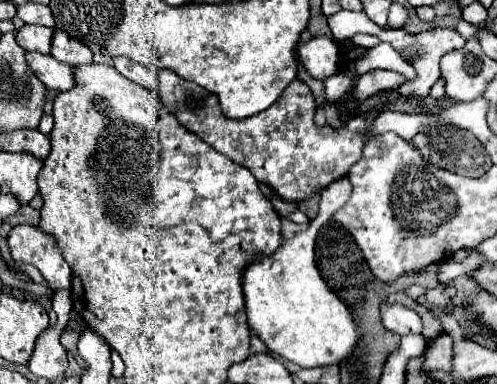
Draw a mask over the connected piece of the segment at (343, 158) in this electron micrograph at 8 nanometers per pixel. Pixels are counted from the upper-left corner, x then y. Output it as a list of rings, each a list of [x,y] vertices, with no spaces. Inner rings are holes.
[[[158,69],[160,75],[160,97],[166,109],[174,111],[174,117],[192,133],[202,137],[222,155],[228,155],[234,163],[252,171],[252,175],[270,185],[284,201],[304,201],[310,195],[322,191],[332,181],[344,177],[348,169],[362,155],[366,143],[364,135],[356,135],[346,125],[334,129],[330,125],[316,127],[314,113],[316,101],[306,83],[294,79],[278,101],[266,111],[232,121],[222,115],[218,97],[196,83],[180,79],[168,69]]]

